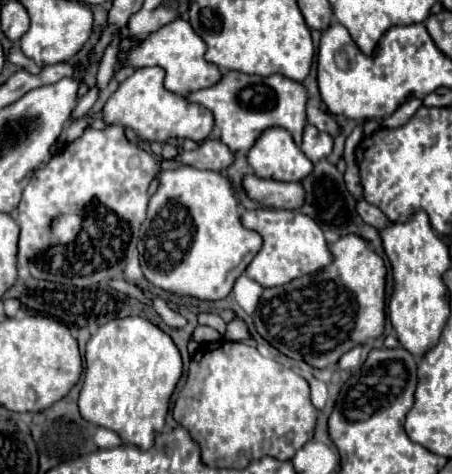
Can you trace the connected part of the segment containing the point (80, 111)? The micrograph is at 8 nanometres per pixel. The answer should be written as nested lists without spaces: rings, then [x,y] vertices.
[[[93,87],[89,93],[85,93],[85,95],[79,99],[77,107],[75,107],[73,113],[71,113],[71,121],[77,121],[79,117],[83,117],[83,115],[93,107],[95,101],[97,101],[97,87]]]

